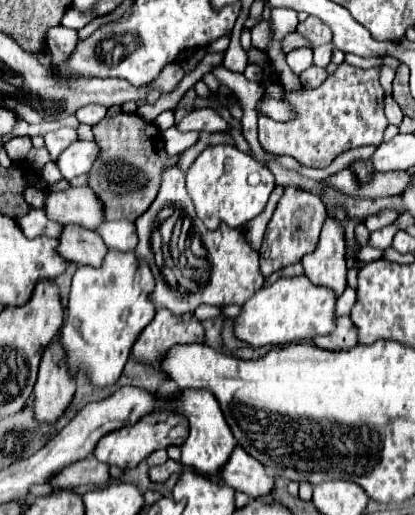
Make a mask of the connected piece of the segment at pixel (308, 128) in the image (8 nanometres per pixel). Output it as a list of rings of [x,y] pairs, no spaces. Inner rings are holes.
[[[340,63],[338,69],[332,75],[328,75],[328,79],[316,89],[302,87],[298,91],[288,91],[280,83],[280,87],[284,91],[284,99],[286,99],[286,103],[290,103],[290,111],[294,111],[294,119],[290,119],[286,123],[276,123],[274,119],[266,119],[266,115],[258,115],[260,145],[270,153],[292,155],[302,165],[318,167],[318,169],[328,167],[340,153],[344,153],[348,149],[364,147],[364,145],[380,145],[384,129],[388,125],[386,115],[384,115],[384,89],[380,85],[380,69],[382,69],[382,65],[372,67],[372,69],[360,69],[360,67],[352,67],[348,63]]]

